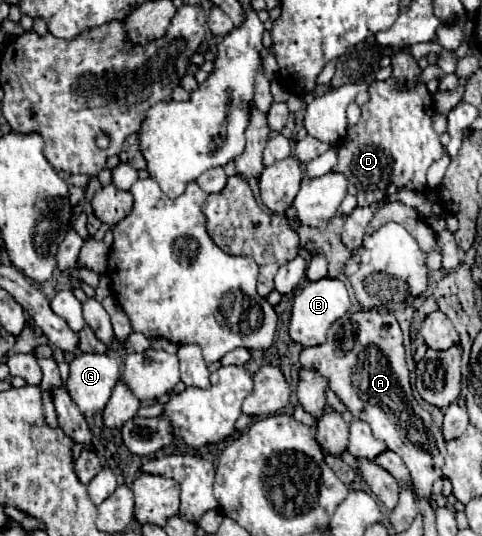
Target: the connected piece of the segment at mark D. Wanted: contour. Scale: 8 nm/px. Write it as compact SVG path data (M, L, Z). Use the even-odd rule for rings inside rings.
M396 50L392 56L392 76L388 80L374 80L370 82L368 94L370 100L362 106L360 120L348 128L346 136L338 144L338 164L334 166L334 172L340 172L348 180L348 194L356 196L358 206L372 206L382 202L388 194L394 194L398 190L414 190L414 192L426 192L426 172L432 166L434 160L440 160L444 154L444 146L440 144L440 136L432 128L432 116L434 116L434 102L424 82L420 82L420 66L418 60L406 52ZM402 84L414 84L410 90L402 90Z

